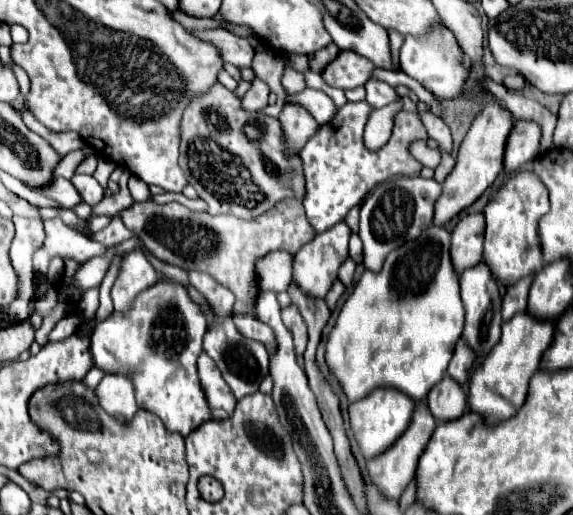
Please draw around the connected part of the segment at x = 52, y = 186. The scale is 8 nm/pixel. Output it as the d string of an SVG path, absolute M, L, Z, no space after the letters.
M52 178L50 184L44 184L44 186L32 188L32 190L46 196L46 198L50 198L50 200L54 200L54 202L58 202L64 208L72 208L78 202L82 202L76 188L72 186L72 182L64 180L64 178Z

